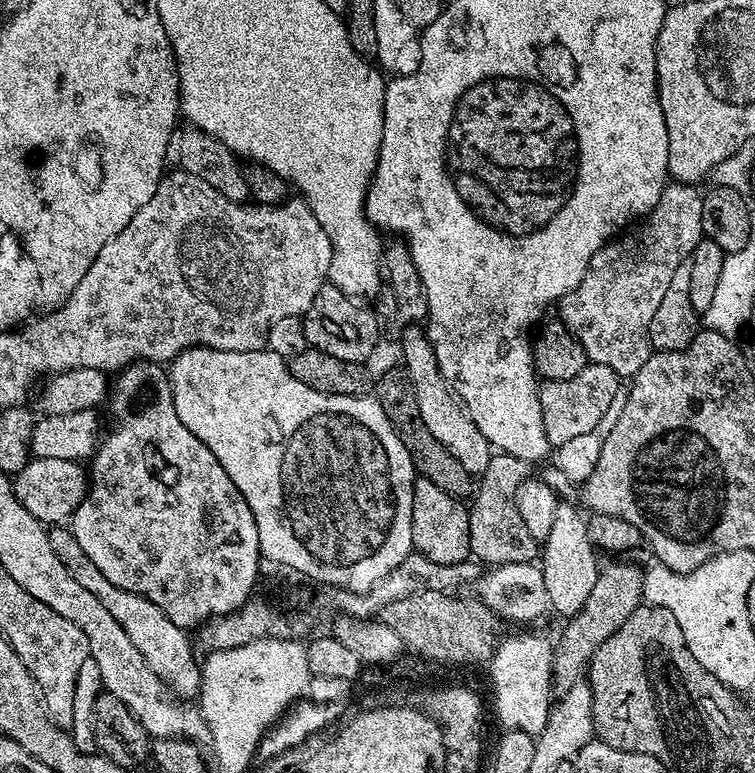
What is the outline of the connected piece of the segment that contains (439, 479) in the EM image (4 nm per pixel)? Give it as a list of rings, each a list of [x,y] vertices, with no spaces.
[[[403,367],[394,368],[377,379],[374,384],[374,396],[380,401],[382,410],[387,412],[392,420],[392,425],[395,426],[396,433],[406,446],[412,459],[412,466],[417,473],[430,478],[430,482],[434,482],[436,486],[442,486],[442,490],[446,490],[452,496],[471,497],[474,492],[474,477],[468,473],[466,466],[462,466],[462,462],[458,462],[458,458],[454,458],[454,454],[450,454],[450,450],[446,450],[446,446],[442,446],[442,442],[438,442],[438,438],[434,438],[434,434],[430,434],[430,430],[424,425],[418,412],[418,402],[414,398],[414,386]]]

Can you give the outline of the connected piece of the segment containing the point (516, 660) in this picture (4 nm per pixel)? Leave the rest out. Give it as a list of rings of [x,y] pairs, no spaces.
[[[512,636],[501,639],[492,653],[492,692],[496,695],[496,716],[501,729],[525,732],[533,738],[546,726],[554,704],[552,654],[554,648],[540,636]]]

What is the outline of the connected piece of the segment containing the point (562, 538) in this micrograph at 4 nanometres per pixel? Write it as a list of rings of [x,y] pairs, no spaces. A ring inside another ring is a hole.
[[[557,503],[556,513],[554,514],[554,526],[550,526],[550,534],[542,541],[542,569],[546,582],[546,594],[551,611],[556,611],[563,618],[571,618],[579,615],[580,611],[586,606],[586,600],[590,598],[590,590],[594,590],[594,582],[598,571],[596,564],[597,549],[588,538],[588,522],[582,515],[581,509],[575,508],[572,504]]]

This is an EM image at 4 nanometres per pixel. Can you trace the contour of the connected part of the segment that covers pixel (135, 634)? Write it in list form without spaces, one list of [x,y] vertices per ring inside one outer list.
[[[53,527],[50,532],[50,546],[54,546],[54,554],[62,558],[66,570],[74,574],[74,579],[82,586],[86,586],[86,590],[90,590],[90,594],[94,594],[94,598],[98,598],[98,602],[106,606],[106,610],[110,610],[114,622],[118,622],[118,626],[126,630],[130,642],[138,646],[138,654],[146,658],[146,666],[150,666],[150,670],[158,674],[158,678],[164,681],[173,696],[177,698],[199,697],[202,664],[199,659],[196,661],[192,657],[192,648],[188,645],[187,638],[184,637],[187,636],[185,629],[174,626],[174,622],[170,622],[170,618],[166,618],[166,614],[162,614],[162,610],[158,610],[154,602],[114,586],[114,582],[110,582],[110,578],[106,578],[106,574],[102,574],[102,570],[98,570],[98,566],[94,566],[90,558],[86,558],[86,553],[83,552],[82,546],[78,546],[78,538],[74,538],[71,527]]]

